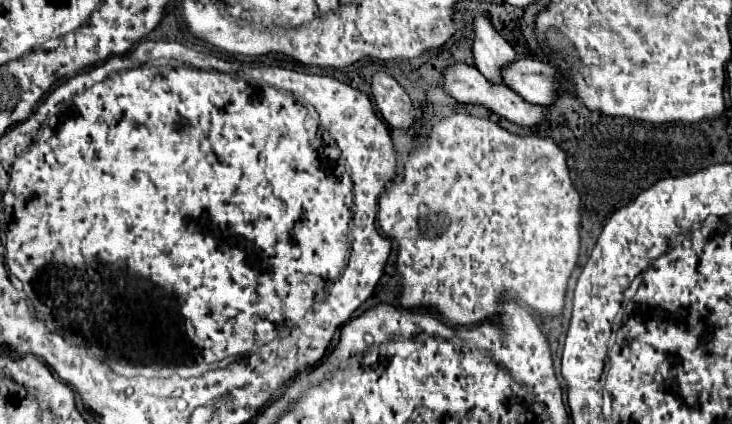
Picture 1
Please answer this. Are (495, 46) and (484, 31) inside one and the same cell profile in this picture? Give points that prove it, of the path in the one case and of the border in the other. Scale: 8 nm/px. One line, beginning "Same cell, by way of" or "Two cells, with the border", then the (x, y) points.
Same cell, by way of (487, 41)

